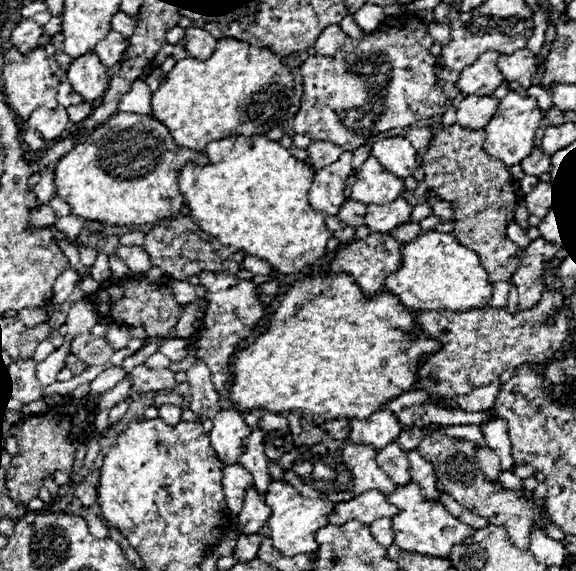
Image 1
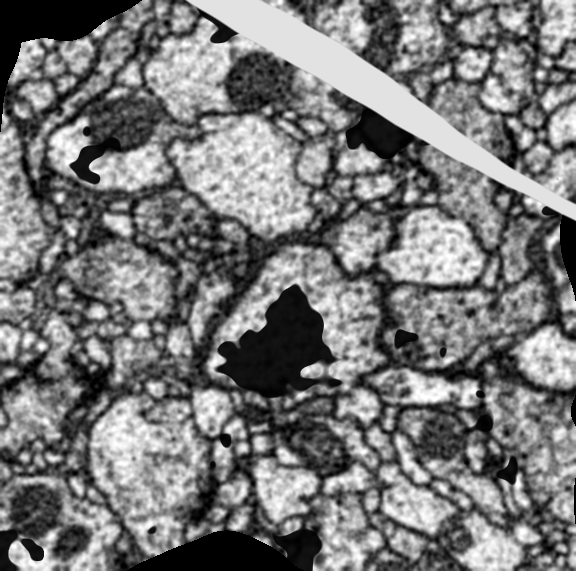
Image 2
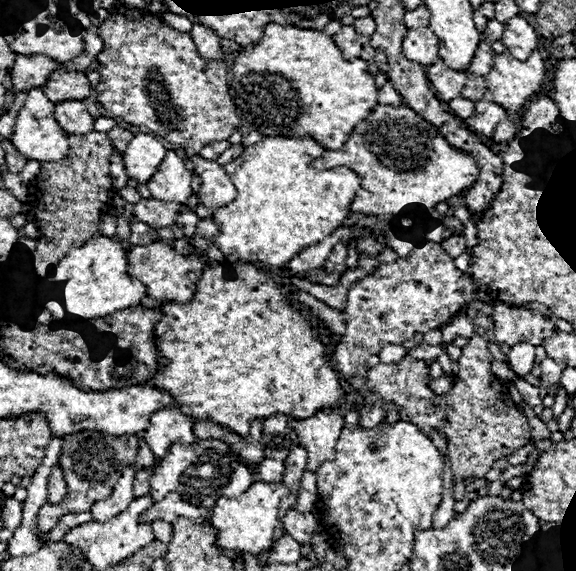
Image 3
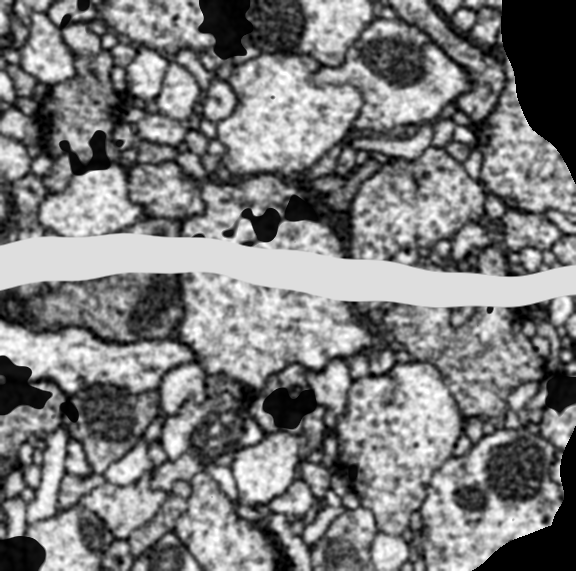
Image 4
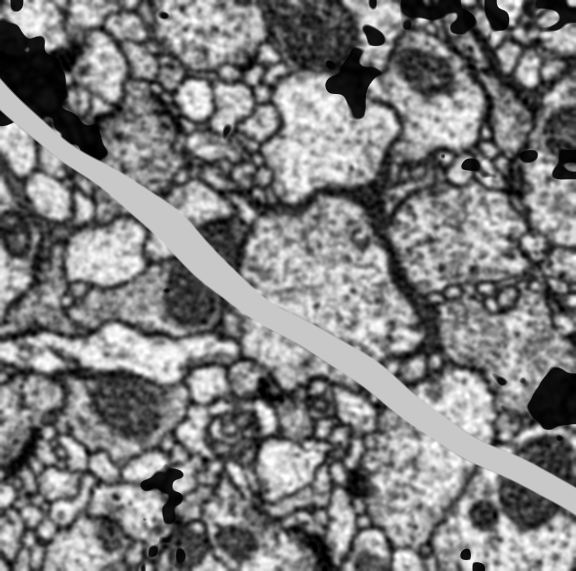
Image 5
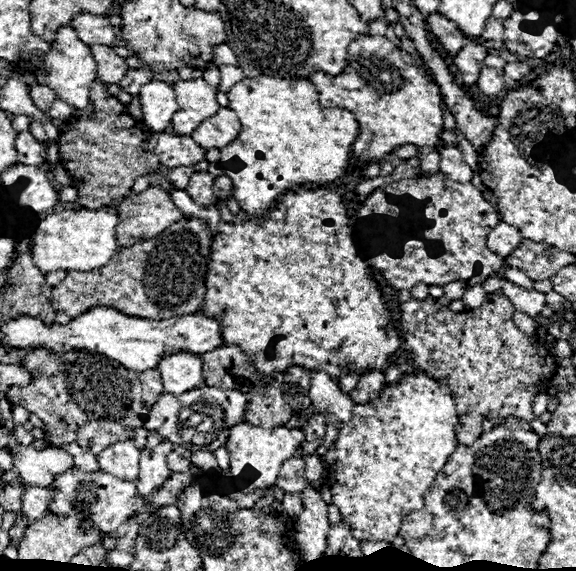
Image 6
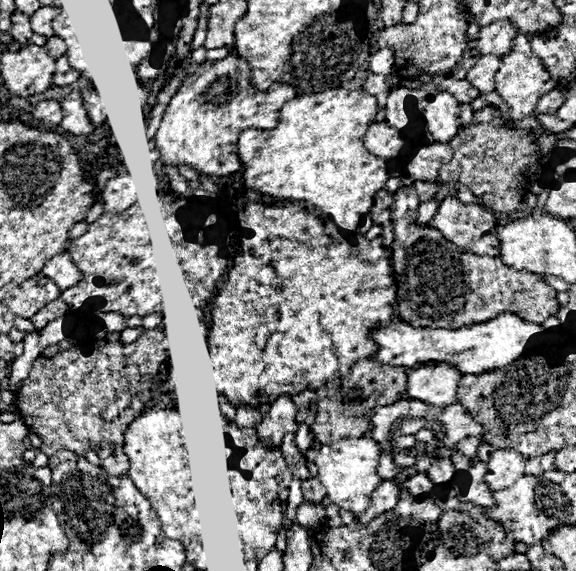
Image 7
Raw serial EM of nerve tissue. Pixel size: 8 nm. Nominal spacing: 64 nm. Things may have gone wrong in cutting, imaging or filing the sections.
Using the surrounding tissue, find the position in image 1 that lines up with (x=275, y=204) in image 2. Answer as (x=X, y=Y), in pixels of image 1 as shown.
(x=288, y=235)

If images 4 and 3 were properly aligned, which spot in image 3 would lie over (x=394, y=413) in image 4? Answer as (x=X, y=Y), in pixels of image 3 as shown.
(x=377, y=474)

